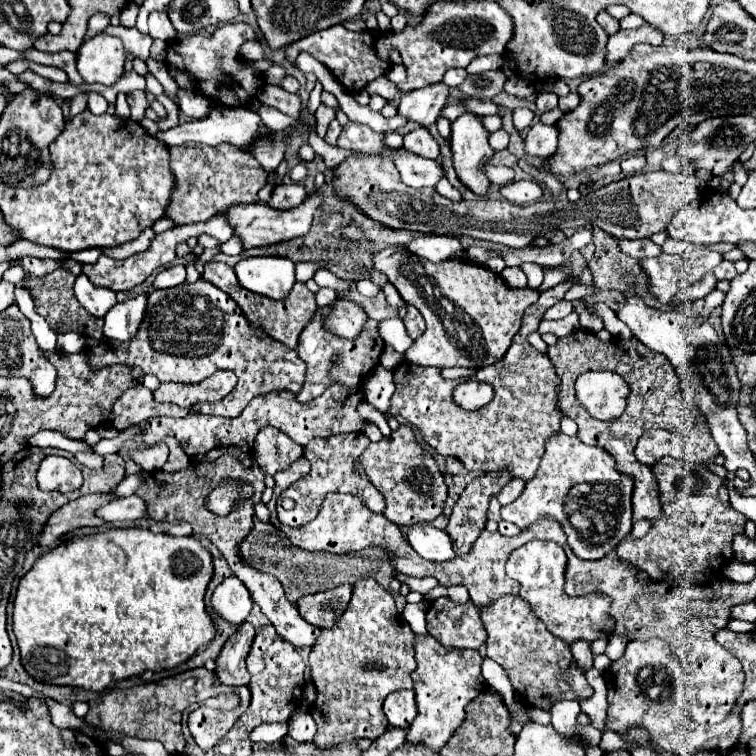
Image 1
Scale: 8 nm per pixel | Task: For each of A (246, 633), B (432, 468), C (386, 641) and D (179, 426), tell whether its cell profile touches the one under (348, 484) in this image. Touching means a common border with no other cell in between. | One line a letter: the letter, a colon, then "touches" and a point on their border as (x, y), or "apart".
A: apart
B: touches (368, 479)
C: apart
D: touches (332, 435)

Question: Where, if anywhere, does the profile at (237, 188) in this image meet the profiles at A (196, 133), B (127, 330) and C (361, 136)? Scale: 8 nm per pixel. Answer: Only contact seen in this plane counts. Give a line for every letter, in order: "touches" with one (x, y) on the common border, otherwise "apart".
A: touches (210, 146)
B: apart
C: apart

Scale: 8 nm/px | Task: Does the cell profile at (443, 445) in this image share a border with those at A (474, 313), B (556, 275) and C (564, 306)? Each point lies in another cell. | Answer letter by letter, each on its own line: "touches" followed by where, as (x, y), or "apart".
A: touches (513, 336)
B: touches (555, 284)
C: touches (551, 307)

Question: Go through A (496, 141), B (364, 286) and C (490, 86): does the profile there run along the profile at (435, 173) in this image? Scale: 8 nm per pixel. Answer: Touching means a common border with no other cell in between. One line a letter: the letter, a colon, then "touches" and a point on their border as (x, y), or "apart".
A: apart
B: apart
C: apart

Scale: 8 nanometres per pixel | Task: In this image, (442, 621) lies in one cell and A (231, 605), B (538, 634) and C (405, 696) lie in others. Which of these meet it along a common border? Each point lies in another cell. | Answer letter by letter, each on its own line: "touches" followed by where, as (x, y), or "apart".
A: apart
B: touches (483, 627)
C: apart

